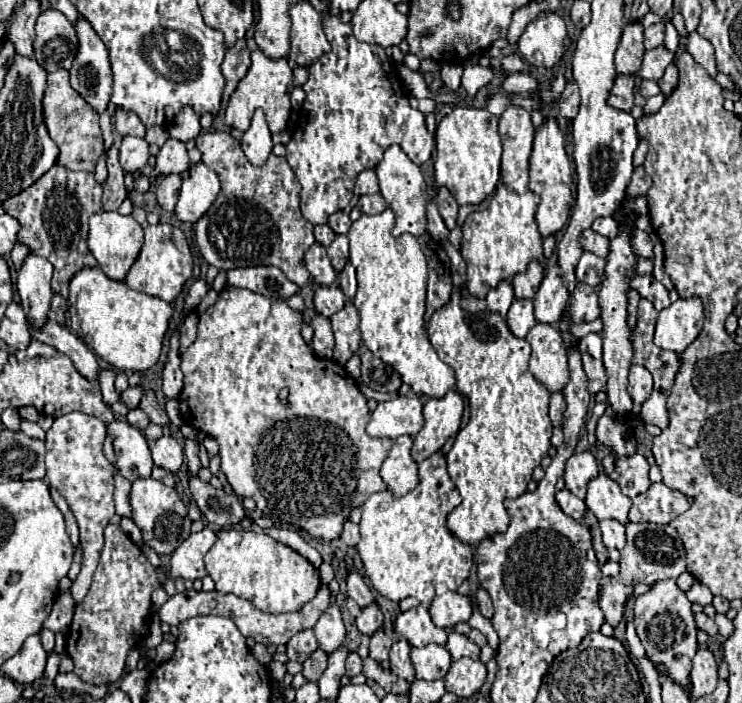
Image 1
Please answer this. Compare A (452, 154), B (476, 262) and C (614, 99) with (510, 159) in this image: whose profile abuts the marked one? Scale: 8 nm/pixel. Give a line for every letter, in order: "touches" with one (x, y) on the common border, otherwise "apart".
A: touches (501, 149)
B: touches (513, 190)
C: apart

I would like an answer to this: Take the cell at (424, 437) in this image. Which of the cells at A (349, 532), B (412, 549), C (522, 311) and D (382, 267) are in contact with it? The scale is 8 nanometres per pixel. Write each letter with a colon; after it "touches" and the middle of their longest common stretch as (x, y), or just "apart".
A: apart
B: touches (429, 456)
C: apart
D: touches (440, 398)

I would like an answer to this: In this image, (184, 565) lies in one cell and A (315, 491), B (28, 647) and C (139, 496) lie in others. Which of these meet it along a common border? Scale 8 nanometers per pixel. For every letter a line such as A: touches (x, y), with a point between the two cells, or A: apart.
A: apart
B: apart
C: touches (178, 545)

